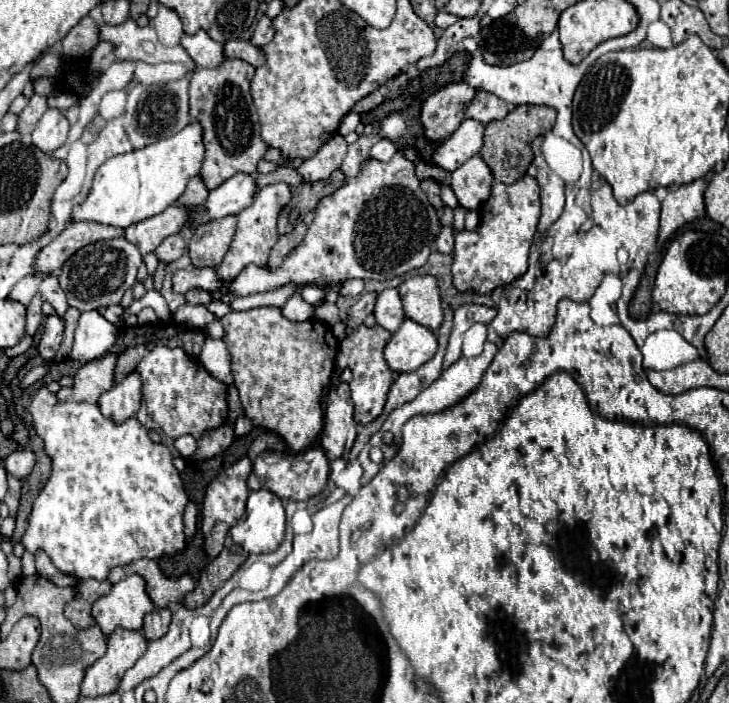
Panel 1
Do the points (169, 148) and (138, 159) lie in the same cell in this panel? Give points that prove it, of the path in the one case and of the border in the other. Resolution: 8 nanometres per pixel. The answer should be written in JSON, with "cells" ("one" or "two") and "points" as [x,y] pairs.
{"cells":"one","points":[[145,170]]}

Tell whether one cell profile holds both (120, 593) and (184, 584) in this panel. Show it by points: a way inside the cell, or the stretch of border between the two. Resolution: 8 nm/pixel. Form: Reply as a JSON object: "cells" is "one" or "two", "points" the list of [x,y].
{"cells":"two","points":[[123,576],[133,574],[141,576],[145,580],[145,590],[156,607]]}

